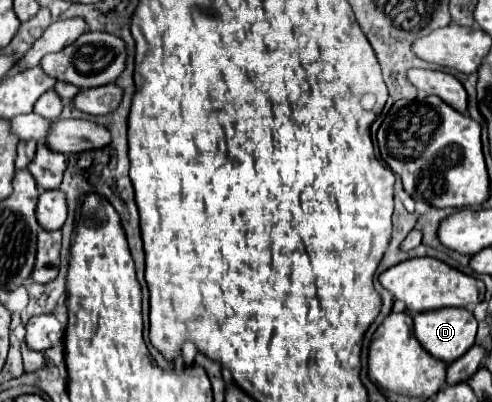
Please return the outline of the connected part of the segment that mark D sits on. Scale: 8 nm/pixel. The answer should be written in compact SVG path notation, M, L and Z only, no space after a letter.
M444 307L438 311L424 311L414 315L414 335L432 357L450 365L474 345L476 319L468 309L462 309L462 307Z

